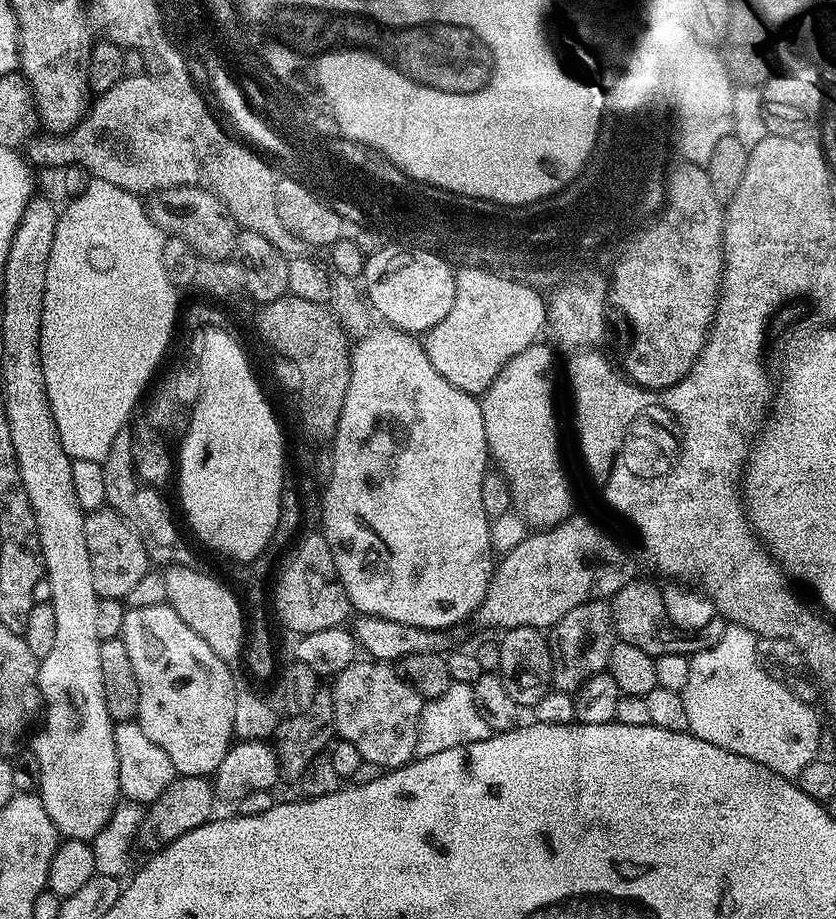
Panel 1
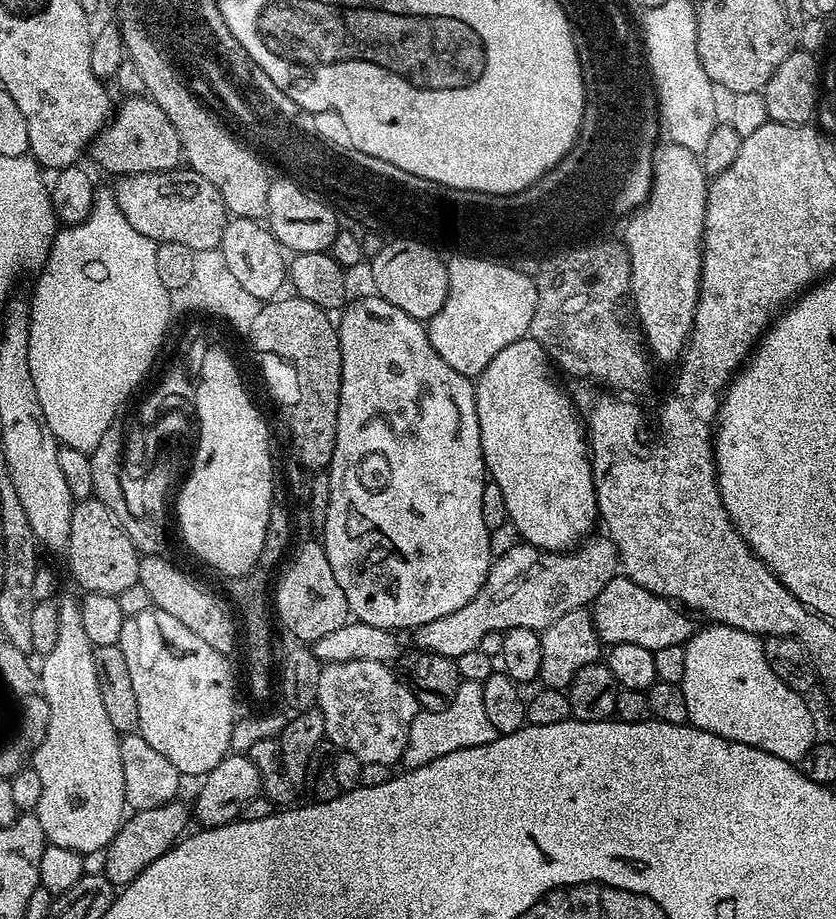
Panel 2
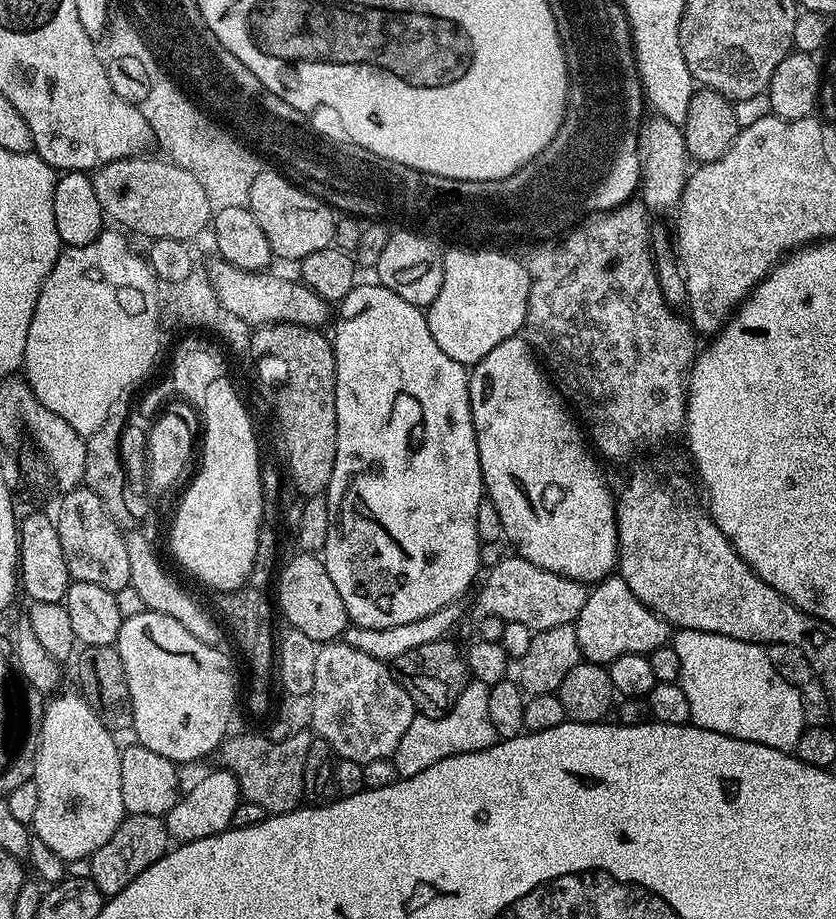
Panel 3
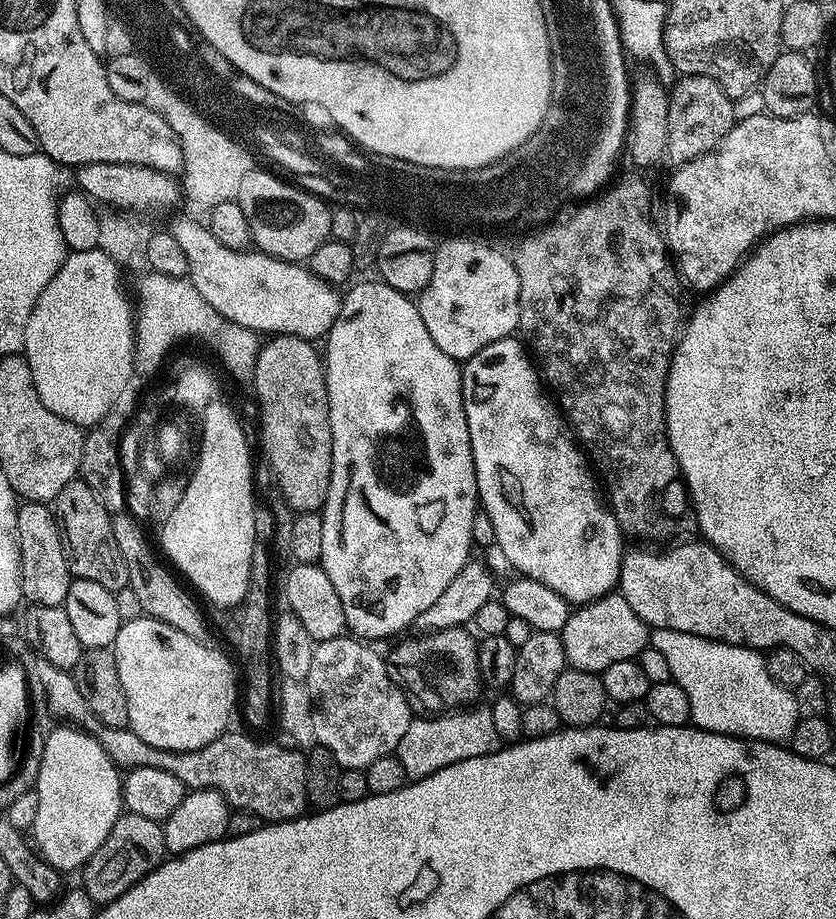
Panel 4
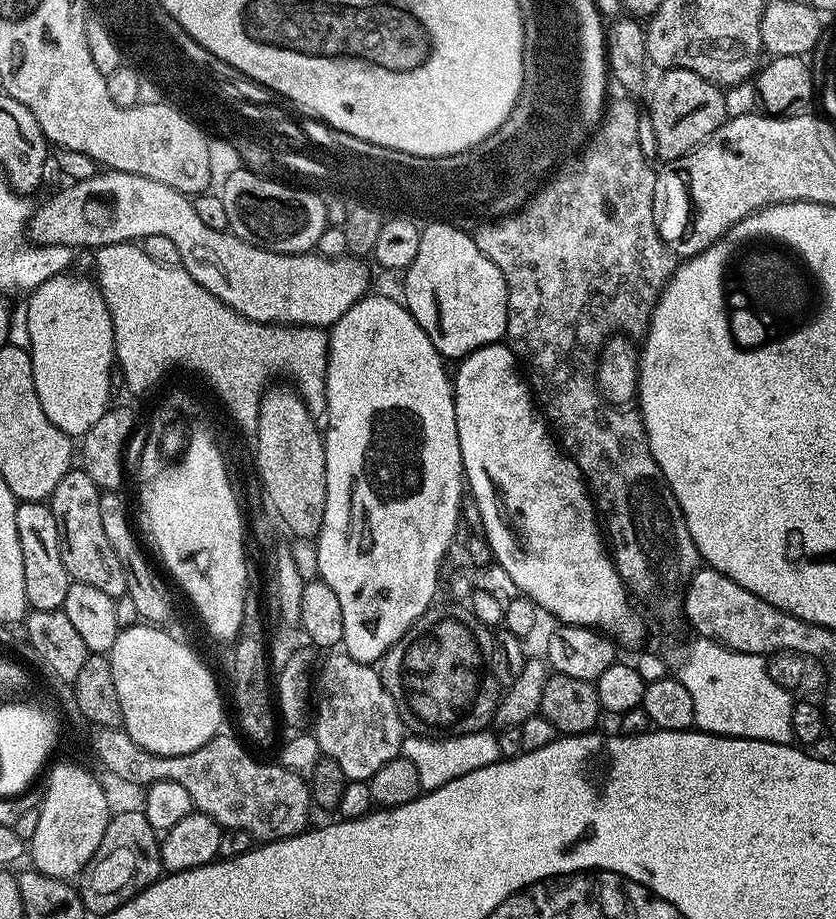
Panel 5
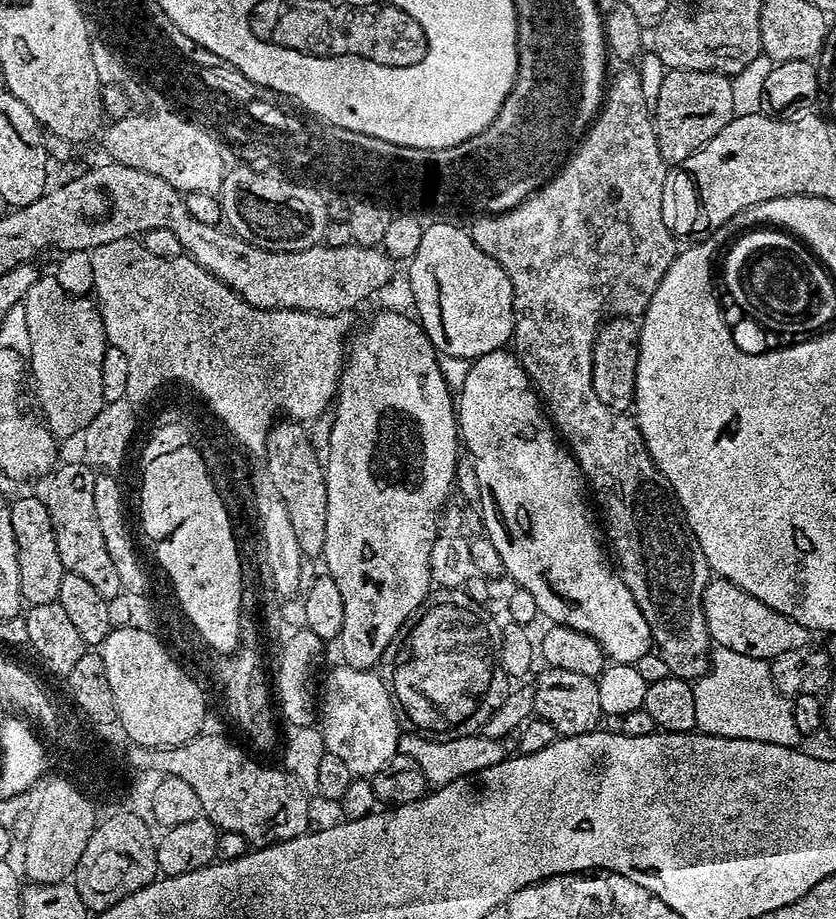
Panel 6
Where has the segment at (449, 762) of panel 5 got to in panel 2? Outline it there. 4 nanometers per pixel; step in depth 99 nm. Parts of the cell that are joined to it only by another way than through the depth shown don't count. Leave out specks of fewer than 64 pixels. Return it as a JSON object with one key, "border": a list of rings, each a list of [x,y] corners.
{"border":[[[461,680],[454,698],[448,701],[446,707],[417,711],[414,722],[410,722],[410,738],[406,738],[406,750],[402,757],[403,767],[426,766],[426,762],[454,754],[454,750],[466,750],[470,746],[486,746],[486,742],[494,742],[498,734],[486,715],[486,705],[482,703],[483,689],[483,684]]]}

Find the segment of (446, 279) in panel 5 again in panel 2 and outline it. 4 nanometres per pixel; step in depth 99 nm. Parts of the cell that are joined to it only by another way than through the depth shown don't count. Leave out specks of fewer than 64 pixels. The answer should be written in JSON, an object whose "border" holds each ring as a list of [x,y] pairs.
{"border":[[[483,258],[480,262],[466,259],[454,261],[451,268],[452,275],[449,276],[449,293],[446,300],[442,302],[442,310],[438,310],[438,314],[434,314],[426,324],[430,342],[436,353],[442,358],[442,362],[446,362],[446,366],[454,366],[454,370],[458,370],[458,374],[469,378],[475,378],[480,375],[482,370],[486,370],[486,366],[490,366],[490,362],[494,358],[494,354],[498,354],[498,350],[506,350],[506,346],[510,346],[510,342],[518,342],[529,335],[536,309],[536,286],[531,277],[514,268],[511,263],[495,264],[494,261],[496,260],[492,258]]]}

